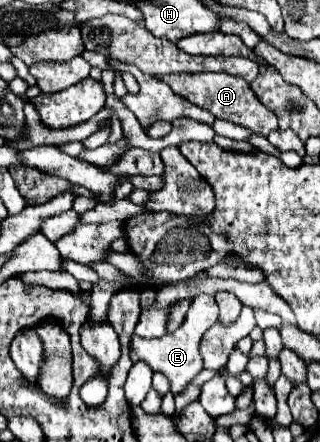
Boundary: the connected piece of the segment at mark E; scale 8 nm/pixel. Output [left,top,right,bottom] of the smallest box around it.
[132,294,218,396]

